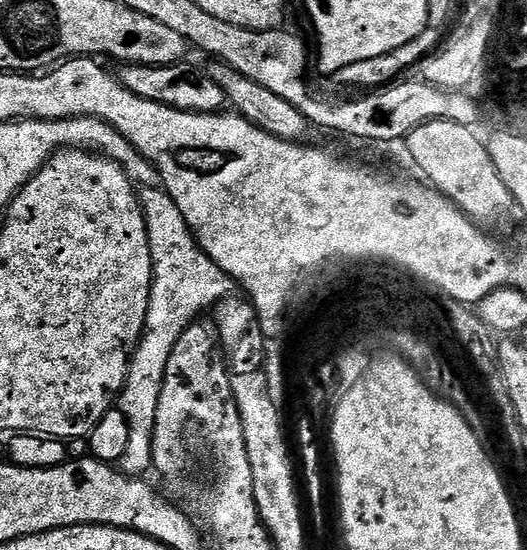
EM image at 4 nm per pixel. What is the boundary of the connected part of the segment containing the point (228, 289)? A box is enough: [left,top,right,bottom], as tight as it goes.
[115,188,239,479]

